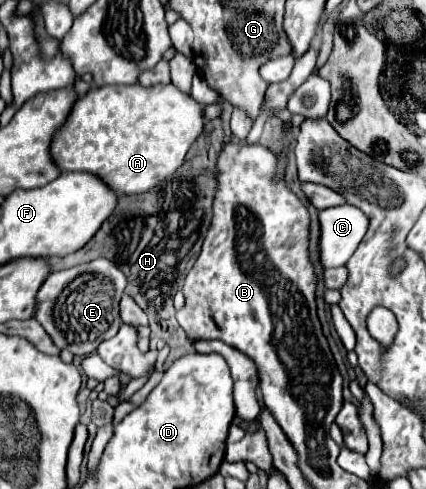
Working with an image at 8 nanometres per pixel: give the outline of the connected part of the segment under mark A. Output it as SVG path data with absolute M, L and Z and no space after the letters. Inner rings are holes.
M174 83L142 87L134 85L104 85L92 87L76 101L72 117L54 135L52 159L60 163L62 171L88 171L104 179L116 193L146 193L166 177L174 175L184 163L186 153L204 133L204 107L188 93L182 93Z

